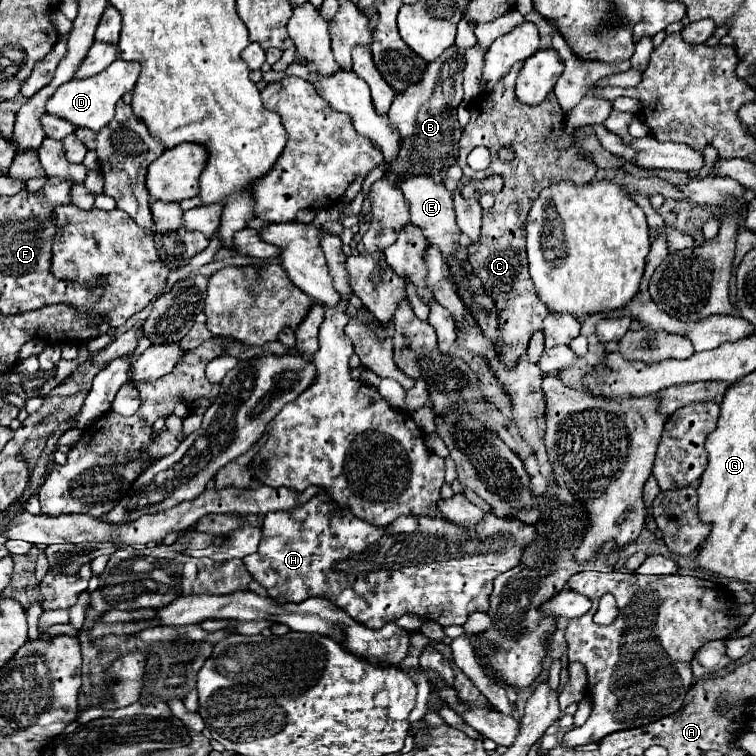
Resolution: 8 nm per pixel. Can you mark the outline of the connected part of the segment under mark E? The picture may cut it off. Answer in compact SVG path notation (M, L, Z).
M416 175L398 185L404 193L404 199L410 203L410 221L418 225L428 239L430 245L440 247L444 259L450 259L454 255L458 243L460 243L460 231L456 225L456 215L452 209L452 193L444 189L442 183L434 183L430 175Z

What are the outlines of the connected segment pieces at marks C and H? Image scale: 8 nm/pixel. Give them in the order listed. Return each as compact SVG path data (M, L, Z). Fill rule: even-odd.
M514 63L514 67L494 85L494 91L476 97L470 103L470 123L462 131L460 139L460 157L458 161L466 161L472 147L482 145L480 139L488 141L488 149L492 153L492 163L488 167L490 173L504 177L504 187L496 195L496 203L484 211L482 217L482 233L476 245L468 247L468 261L474 273L482 279L484 291L494 299L498 307L498 319L502 327L502 337L498 339L502 361L512 367L522 351L528 347L528 341L534 331L542 327L542 321L550 315L546 303L538 299L534 291L534 283L528 275L528 259L526 259L526 237L524 223L526 213L536 199L538 191L560 181L570 179L572 183L588 183L596 175L596 165L588 155L582 155L578 143L584 139L580 131L572 133L572 143L568 149L558 149L556 141L564 135L564 113L552 93L552 97L544 99L540 105L530 107L516 99L514 81L522 69L522 63ZM500 147L512 147L514 159L504 163L498 157Z
M318 493L308 503L296 507L290 513L268 513L264 517L262 541L258 545L258 551L254 555L244 557L242 561L244 561L246 569L250 571L250 575L262 587L266 587L266 591L272 599L286 599L286 601L292 601L292 603L300 603L308 597L324 597L324 599L330 599L332 603L336 603L336 607L342 607L342 611L346 611L352 619L358 619L366 627L374 627L374 629L382 627L388 621L396 621L396 619L400 619L402 615L408 615L408 613L418 615L418 617L428 619L428 621L438 621L442 627L448 627L448 625L464 625L468 615L472 615L476 611L486 613L490 609L488 599L490 599L490 593L492 593L492 581L496 579L496 575L500 575L500 573L508 571L510 567L518 565L520 559L522 559L522 553L526 551L526 547L534 539L536 539L536 527L534 525L526 525L518 519L498 519L492 513L488 513L474 529L462 529L462 527L458 527L450 521L442 521L440 517L398 517L398 521L390 523L388 527L376 527L376 525L370 525L370 523L354 517L350 511L338 507L336 503L326 499L324 493Z

